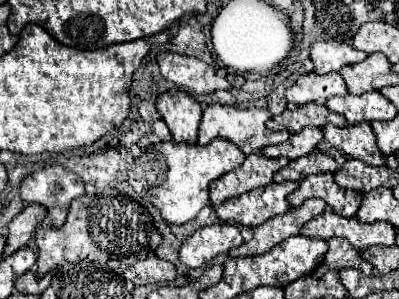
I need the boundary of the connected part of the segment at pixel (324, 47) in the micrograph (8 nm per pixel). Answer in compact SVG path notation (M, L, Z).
M316 42L310 48L310 60L314 62L316 74L328 74L346 64L358 64L366 56L366 52L354 50L344 42Z

